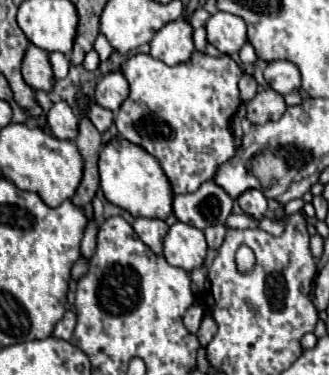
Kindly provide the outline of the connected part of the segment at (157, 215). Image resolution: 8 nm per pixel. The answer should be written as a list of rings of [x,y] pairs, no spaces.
[[[114,139],[104,145],[100,151],[100,187],[104,197],[116,205],[126,209],[132,217],[148,217],[166,221],[172,215],[172,185],[164,175],[160,163],[142,147],[134,143],[126,143],[124,139]]]

